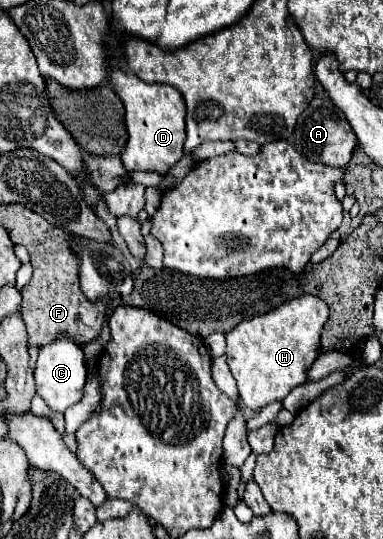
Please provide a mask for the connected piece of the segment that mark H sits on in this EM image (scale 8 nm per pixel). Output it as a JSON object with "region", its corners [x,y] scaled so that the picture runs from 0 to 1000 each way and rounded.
{"region":[[[794,547],[595,614],[585,662],[642,755],[674,763],[710,744],[736,744],[773,714],[799,711],[799,692],[825,670],[825,647],[851,592],[851,562],[820,547]]]}

